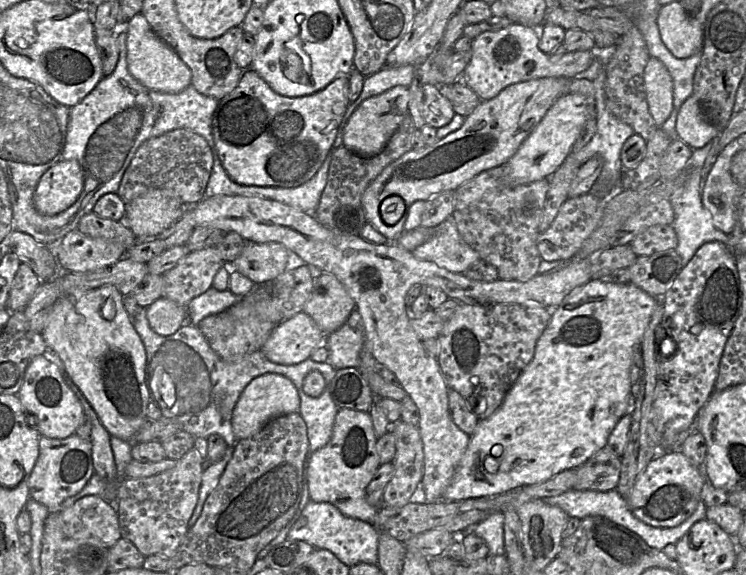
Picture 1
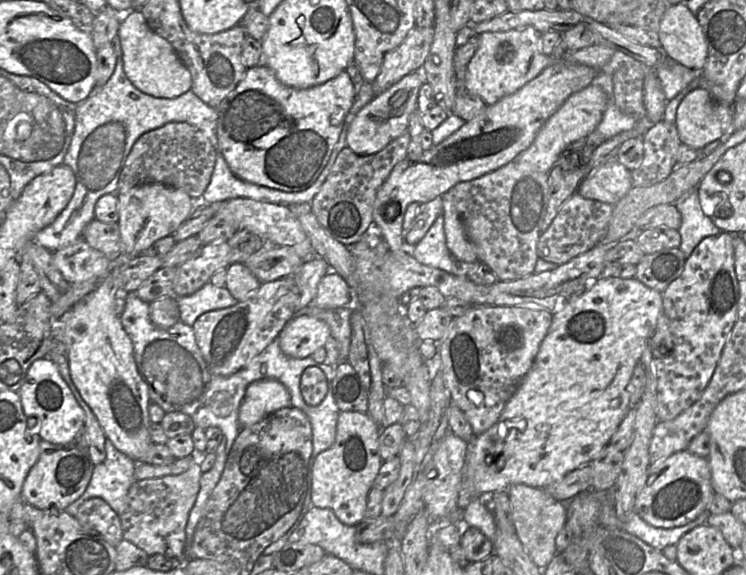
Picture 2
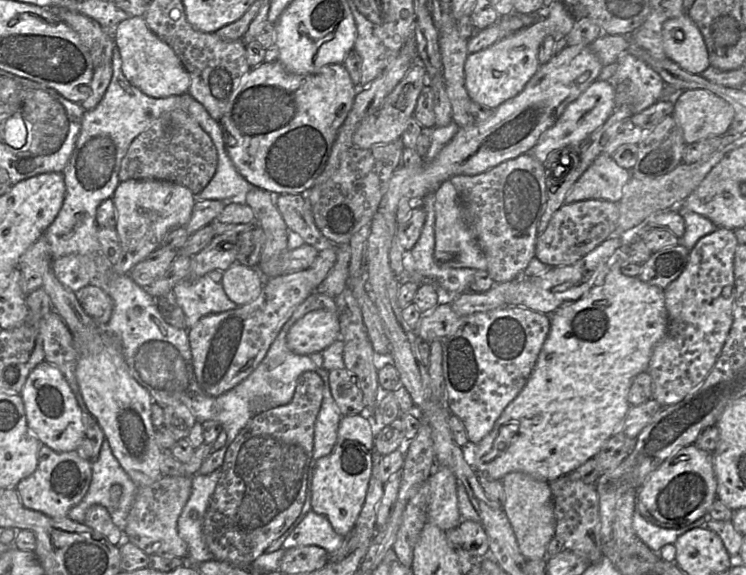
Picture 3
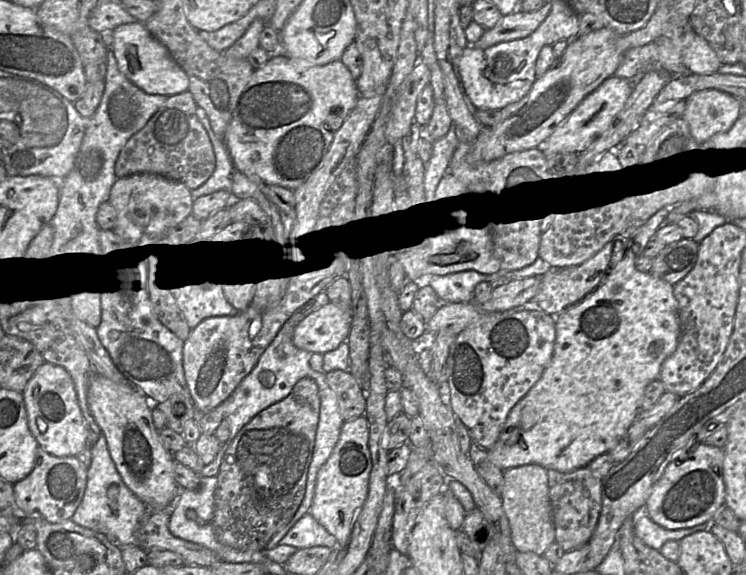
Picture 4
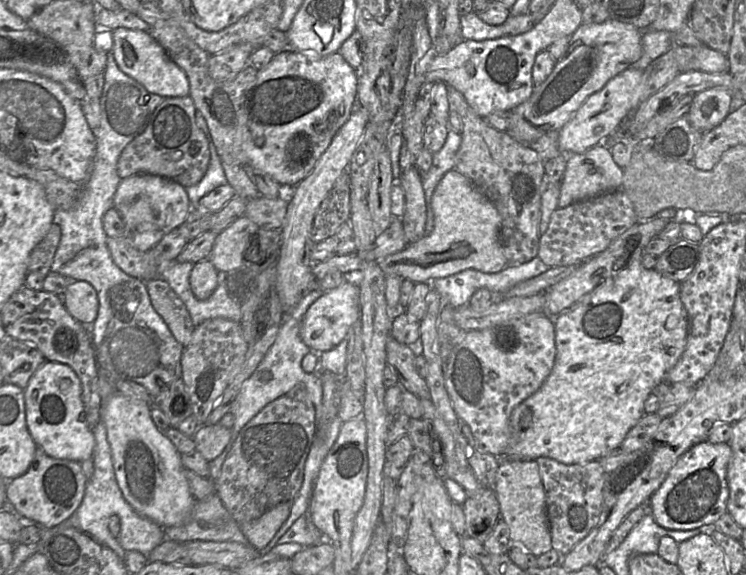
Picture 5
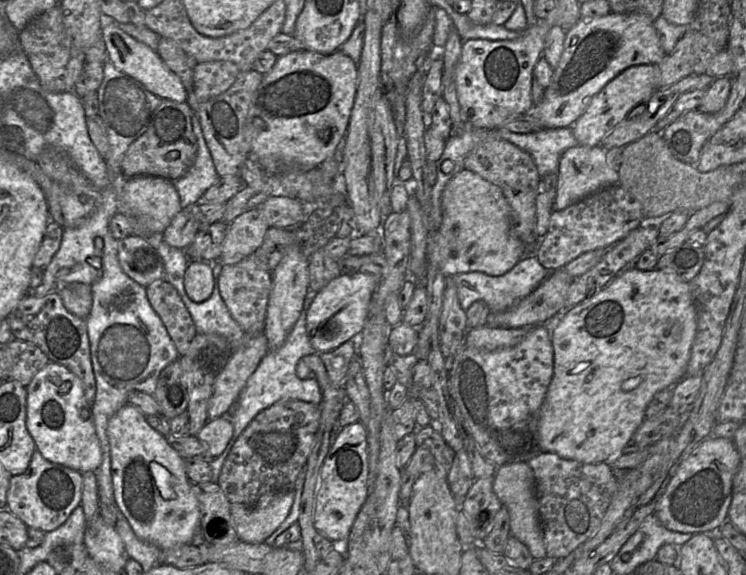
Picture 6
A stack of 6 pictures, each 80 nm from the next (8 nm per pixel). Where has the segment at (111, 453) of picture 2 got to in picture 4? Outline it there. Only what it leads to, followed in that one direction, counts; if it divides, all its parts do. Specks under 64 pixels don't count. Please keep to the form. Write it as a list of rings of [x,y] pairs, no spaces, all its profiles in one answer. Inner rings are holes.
[[[100,435],[91,448],[92,462],[88,468],[87,485],[83,499],[72,516],[72,521],[81,527],[91,529],[105,536],[113,534],[120,547],[136,545],[135,531],[145,515],[146,504],[142,502],[123,482],[115,463],[113,462],[106,438]],[[110,486],[119,488],[118,513],[115,515],[109,506],[107,491]]]

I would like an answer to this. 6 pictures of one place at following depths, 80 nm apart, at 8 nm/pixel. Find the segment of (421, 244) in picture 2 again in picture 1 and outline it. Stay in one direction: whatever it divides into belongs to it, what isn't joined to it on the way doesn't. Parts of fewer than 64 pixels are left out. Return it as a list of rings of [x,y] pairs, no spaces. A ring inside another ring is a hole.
[[[452,216],[434,228],[433,236],[412,251],[416,259],[433,262],[450,272],[463,274],[480,259],[461,237]]]

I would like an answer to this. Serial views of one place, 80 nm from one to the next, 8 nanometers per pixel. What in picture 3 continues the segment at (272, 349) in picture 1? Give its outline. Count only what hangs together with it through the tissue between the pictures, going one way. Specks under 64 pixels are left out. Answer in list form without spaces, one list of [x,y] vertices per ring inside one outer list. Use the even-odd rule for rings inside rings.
[[[324,309],[308,312],[289,329],[288,348],[300,355],[322,352],[341,338],[339,314]]]

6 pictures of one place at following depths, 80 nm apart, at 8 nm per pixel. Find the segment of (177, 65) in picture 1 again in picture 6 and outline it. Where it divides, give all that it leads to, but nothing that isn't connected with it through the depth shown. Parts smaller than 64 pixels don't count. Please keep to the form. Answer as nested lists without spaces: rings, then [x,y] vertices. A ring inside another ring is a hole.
[[[110,23],[102,29],[102,39],[106,46],[107,59],[116,69],[142,83],[148,91],[162,100],[186,102],[187,93],[181,80],[168,69],[157,51],[126,34],[115,23]]]

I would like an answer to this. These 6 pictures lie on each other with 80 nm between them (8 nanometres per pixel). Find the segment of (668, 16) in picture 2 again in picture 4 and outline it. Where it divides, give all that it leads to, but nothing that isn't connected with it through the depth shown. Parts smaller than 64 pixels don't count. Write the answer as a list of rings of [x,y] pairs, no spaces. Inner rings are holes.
[[[698,34],[685,48],[683,62],[688,72],[693,74],[713,74],[722,65],[709,43]]]

